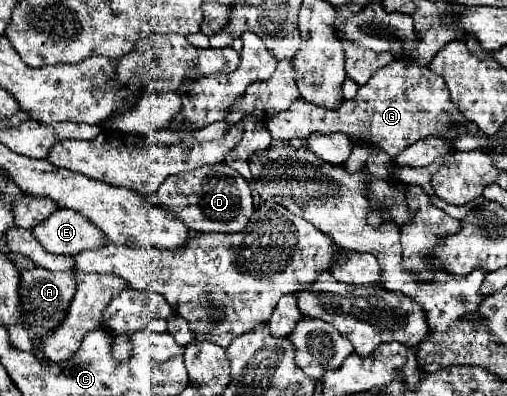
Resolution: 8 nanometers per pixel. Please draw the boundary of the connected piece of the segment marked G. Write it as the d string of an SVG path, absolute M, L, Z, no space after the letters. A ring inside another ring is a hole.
M399 60L377 70L373 80L369 80L365 86L359 86L355 100L341 102L339 110L325 110L299 98L291 104L289 110L271 116L267 120L267 130L275 140L305 138L311 132L343 132L353 140L353 144L377 144L391 158L429 134L455 140L463 132L479 132L473 122L465 122L455 110L447 84L441 76L417 64L405 66Z

